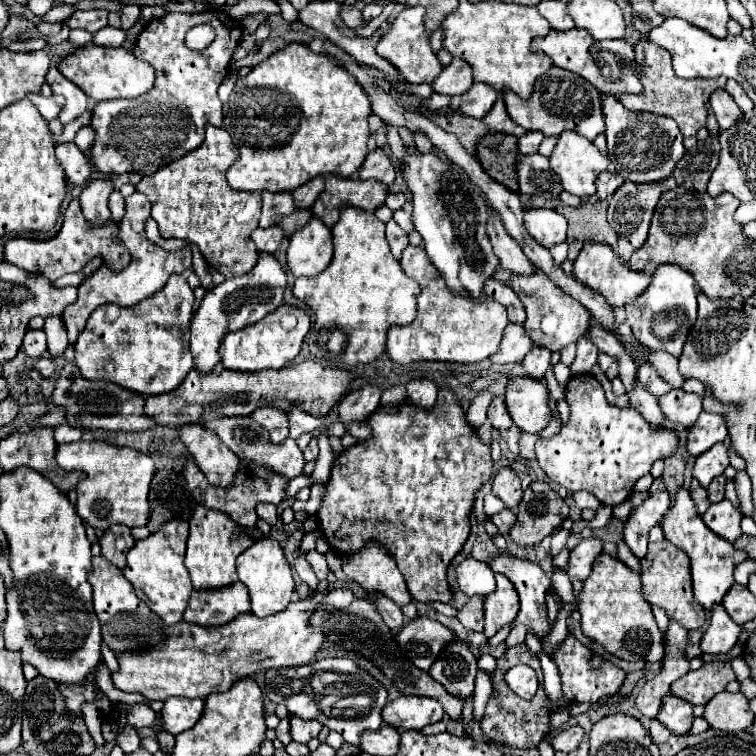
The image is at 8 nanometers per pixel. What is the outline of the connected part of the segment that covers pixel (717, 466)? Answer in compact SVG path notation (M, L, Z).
M719 442L713 448L709 448L707 452L703 452L701 456L697 456L695 466L693 466L693 478L697 478L701 482L701 486L707 488L711 484L711 480L721 476L727 466L729 466L727 448L723 442Z

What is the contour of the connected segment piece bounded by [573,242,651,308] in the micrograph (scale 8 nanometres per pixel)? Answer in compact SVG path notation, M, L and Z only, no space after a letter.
M587 242L583 246L579 258L573 264L573 276L579 284L583 284L583 286L595 290L597 294L605 296L605 300L609 302L611 308L631 304L651 282L649 272L635 272L635 270L623 268L619 258L615 256L615 252L607 244L595 244L595 242Z

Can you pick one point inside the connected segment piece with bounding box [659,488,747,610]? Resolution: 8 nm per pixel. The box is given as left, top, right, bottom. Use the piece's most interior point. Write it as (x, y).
(713, 560)

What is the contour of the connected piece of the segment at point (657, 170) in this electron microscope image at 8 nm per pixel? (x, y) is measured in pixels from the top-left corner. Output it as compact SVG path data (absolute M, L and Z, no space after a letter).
M603 96L603 114L605 114L605 136L609 160L615 166L615 172L631 182L661 182L673 176L677 160L685 154L683 136L677 128L677 122L667 116L655 116L649 112L631 112L615 96Z

